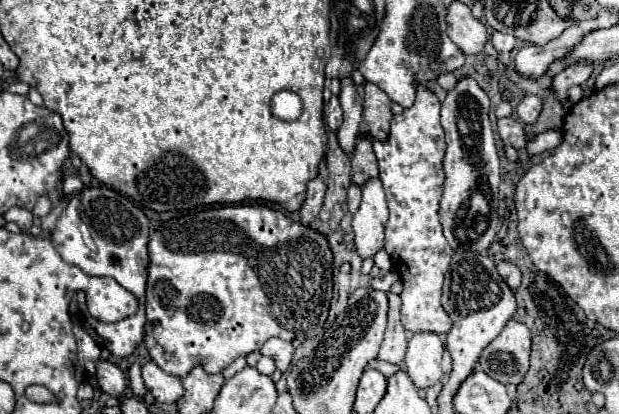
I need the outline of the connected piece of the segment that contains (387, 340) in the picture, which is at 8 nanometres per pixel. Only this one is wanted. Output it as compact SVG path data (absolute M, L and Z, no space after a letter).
M388 292L388 300L390 300L390 310L388 310L388 328L384 334L384 344L378 352L378 360L386 360L390 364L400 364L404 360L406 354L406 330L400 324L400 296L390 294Z

